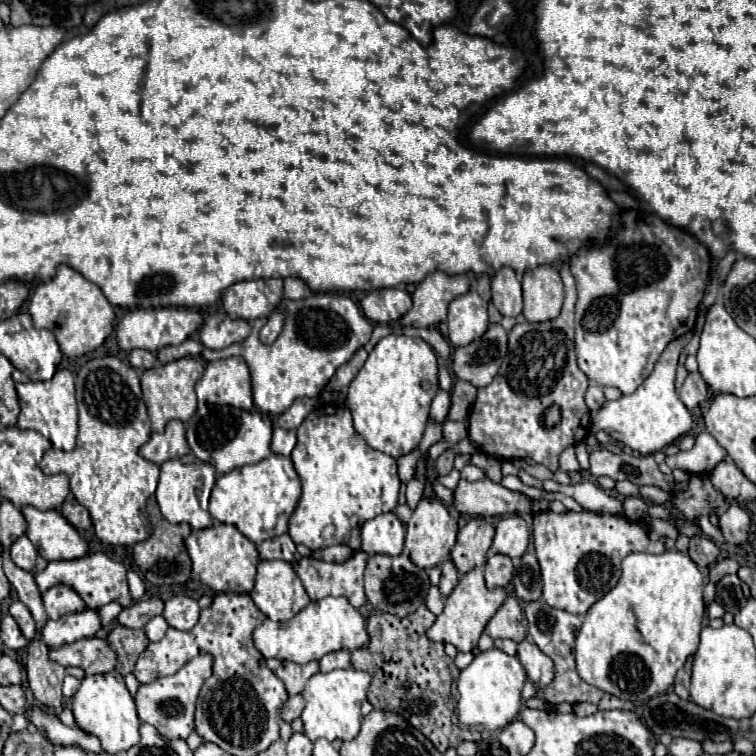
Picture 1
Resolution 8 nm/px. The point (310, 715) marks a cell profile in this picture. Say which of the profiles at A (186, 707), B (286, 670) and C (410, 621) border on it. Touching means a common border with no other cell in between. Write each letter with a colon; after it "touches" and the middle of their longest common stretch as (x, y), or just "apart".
A: apart
B: touches (307, 680)
C: touches (366, 672)

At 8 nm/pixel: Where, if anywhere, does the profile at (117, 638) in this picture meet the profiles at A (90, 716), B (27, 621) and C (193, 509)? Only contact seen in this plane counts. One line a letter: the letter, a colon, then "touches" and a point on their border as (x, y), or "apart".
A: touches (117, 676)
B: apart
C: apart

